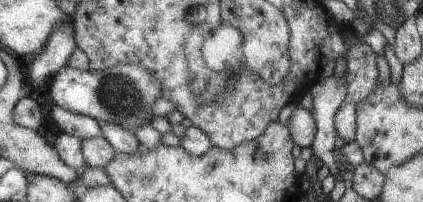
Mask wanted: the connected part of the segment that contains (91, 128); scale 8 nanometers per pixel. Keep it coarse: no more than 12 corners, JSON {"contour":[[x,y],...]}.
{"contour":[[53,107],[51,117],[67,135],[101,137],[92,117]]}

